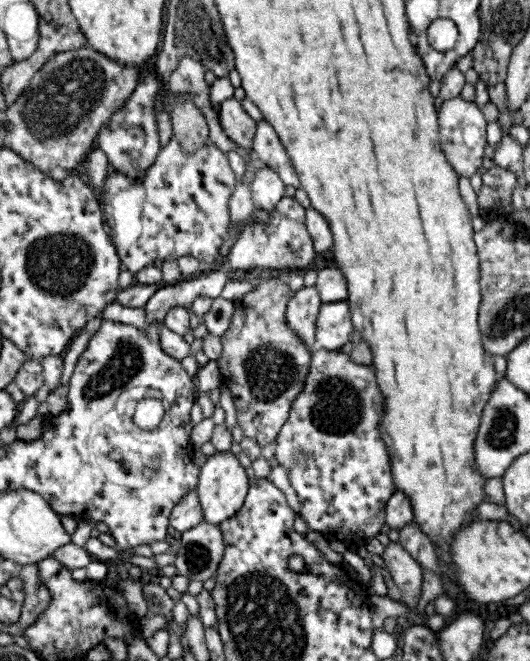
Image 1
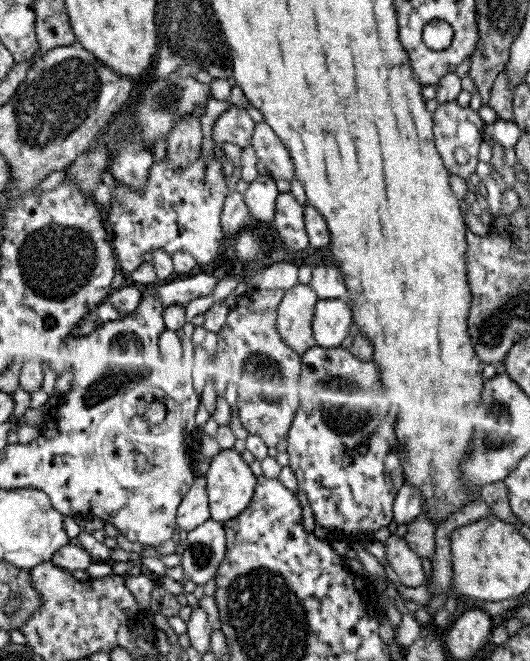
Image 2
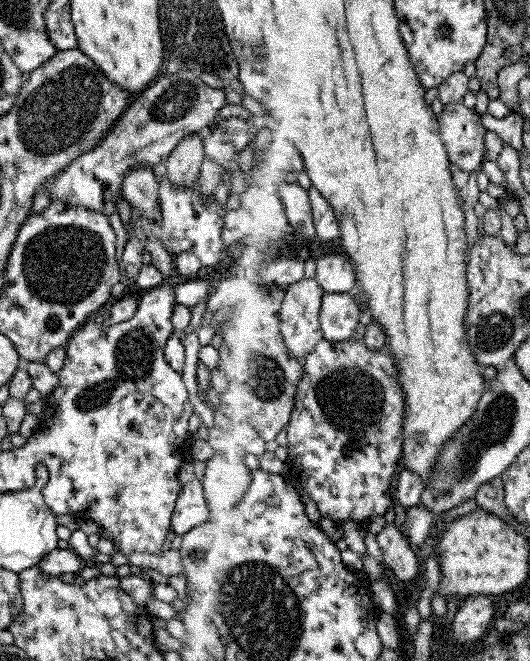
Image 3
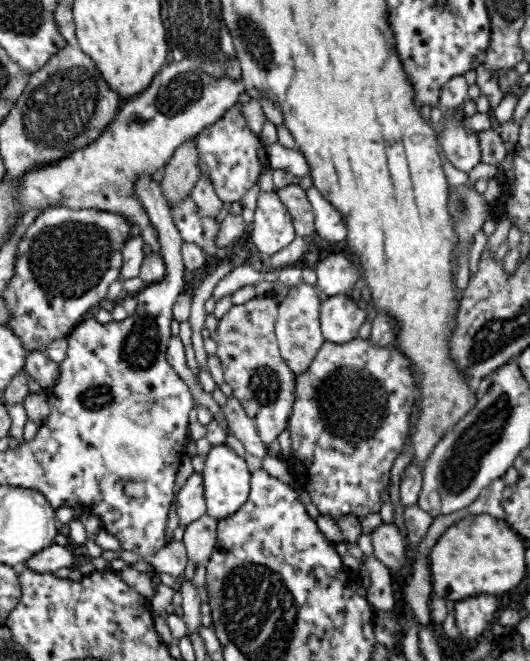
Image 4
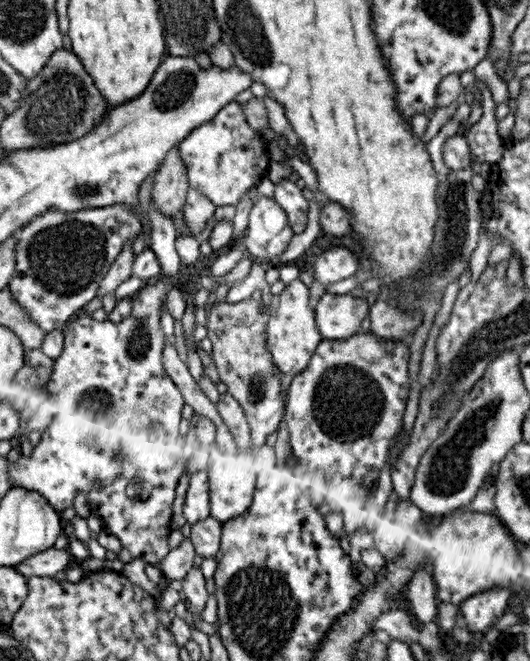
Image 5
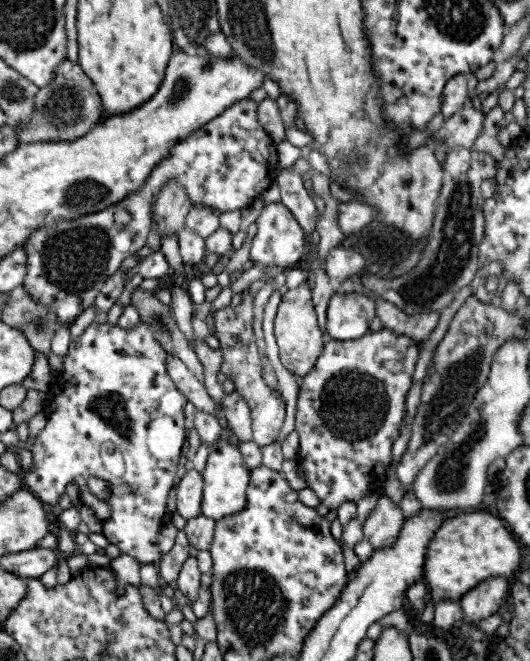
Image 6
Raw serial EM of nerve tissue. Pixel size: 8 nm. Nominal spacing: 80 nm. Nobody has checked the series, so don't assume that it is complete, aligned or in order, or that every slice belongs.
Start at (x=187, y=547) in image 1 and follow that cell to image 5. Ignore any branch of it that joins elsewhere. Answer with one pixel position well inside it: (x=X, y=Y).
(x=206, y=536)

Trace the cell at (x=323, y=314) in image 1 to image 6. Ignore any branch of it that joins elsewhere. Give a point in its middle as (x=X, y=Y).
(x=349, y=317)

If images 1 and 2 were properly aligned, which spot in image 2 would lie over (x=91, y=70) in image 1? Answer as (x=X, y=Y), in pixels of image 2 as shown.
(x=86, y=70)

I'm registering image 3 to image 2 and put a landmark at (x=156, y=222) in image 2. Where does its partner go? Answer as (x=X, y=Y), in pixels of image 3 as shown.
(x=160, y=226)

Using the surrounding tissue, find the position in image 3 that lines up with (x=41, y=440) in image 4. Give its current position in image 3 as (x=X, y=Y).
(x=40, y=444)

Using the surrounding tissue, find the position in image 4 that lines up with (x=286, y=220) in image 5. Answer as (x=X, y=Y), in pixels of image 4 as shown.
(x=292, y=222)

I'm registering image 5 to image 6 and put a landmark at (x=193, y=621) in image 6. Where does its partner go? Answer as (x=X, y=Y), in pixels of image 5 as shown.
(x=199, y=623)

